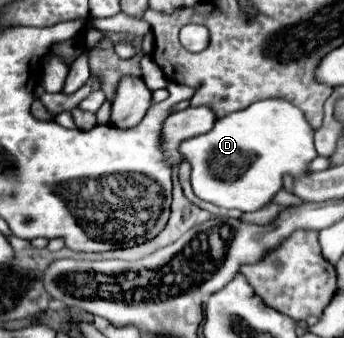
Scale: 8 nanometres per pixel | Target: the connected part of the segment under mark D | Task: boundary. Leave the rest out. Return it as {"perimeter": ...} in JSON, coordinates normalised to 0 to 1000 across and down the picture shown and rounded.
{"perimeter":[[[762,293],[703,328],[657,340],[634,352],[605,393],[535,411],[517,447],[529,459],[529,476],[552,482],[552,541],[570,583],[634,612],[692,624],[750,624],[773,612],[820,559],[826,518],[843,518],[855,530],[895,518],[895,488],[919,464],[913,382],[890,358],[884,334],[826,293]]]}

